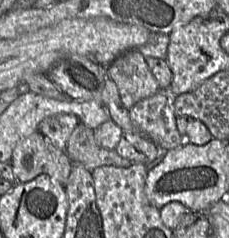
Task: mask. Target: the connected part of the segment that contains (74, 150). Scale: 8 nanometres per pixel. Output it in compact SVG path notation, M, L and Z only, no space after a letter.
M81 122L71 133L65 152L73 162L82 164L90 172L101 166L129 167L135 163L121 157L115 149L110 150L98 145L94 130Z

